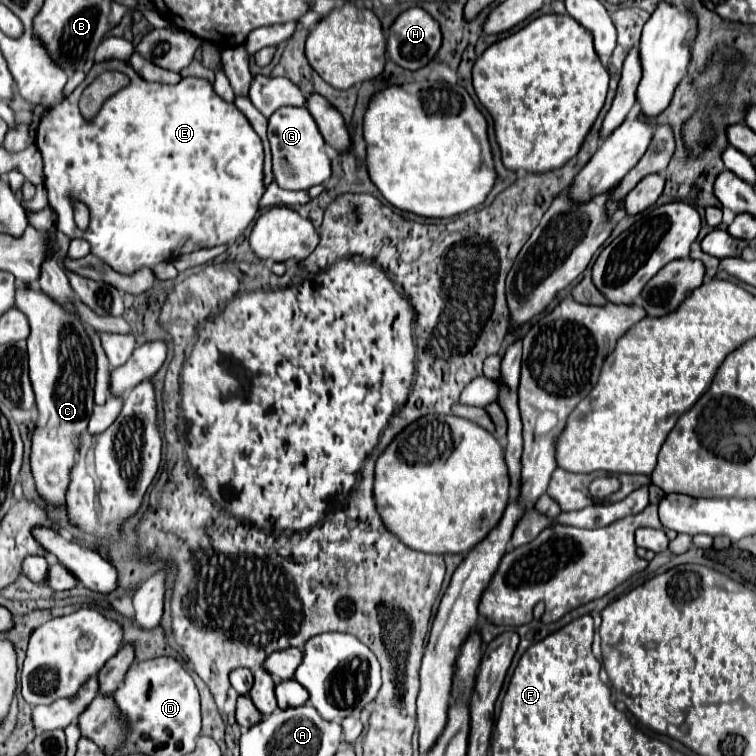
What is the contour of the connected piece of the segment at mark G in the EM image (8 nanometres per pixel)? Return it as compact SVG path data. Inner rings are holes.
M280 107L268 121L268 141L272 147L272 173L280 189L308 191L332 175L330 157L322 149L324 139L306 107Z

